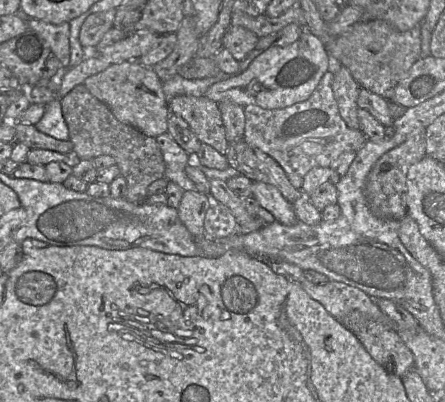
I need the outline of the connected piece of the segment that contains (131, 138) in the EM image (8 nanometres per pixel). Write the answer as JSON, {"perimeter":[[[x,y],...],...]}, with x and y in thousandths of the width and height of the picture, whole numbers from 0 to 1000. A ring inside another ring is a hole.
{"perimeter":[[[187,209],[169,214],[137,244],[135,261],[153,316],[155,348],[164,361],[164,400],[234,386],[254,391],[270,423],[270,438],[279,440],[285,455],[281,498],[321,505],[333,490],[335,460],[371,443],[371,405],[351,346],[265,301],[247,271],[213,244]]]}

